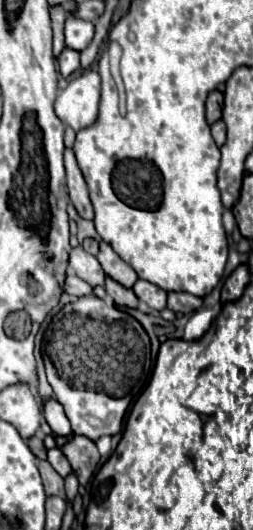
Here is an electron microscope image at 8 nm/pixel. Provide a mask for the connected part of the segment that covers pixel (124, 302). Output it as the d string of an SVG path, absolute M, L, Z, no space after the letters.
M105 277L105 289L119 307L137 307L137 297L133 289L127 289L117 281L111 281L111 277Z

